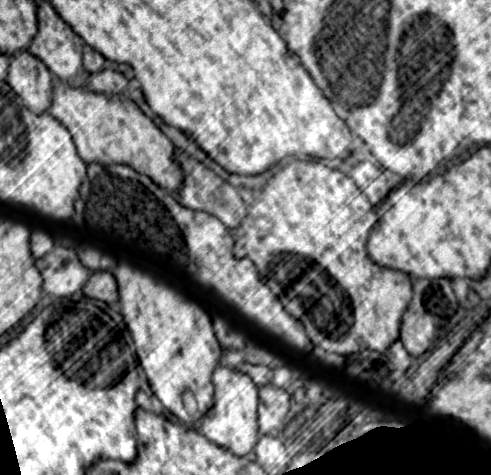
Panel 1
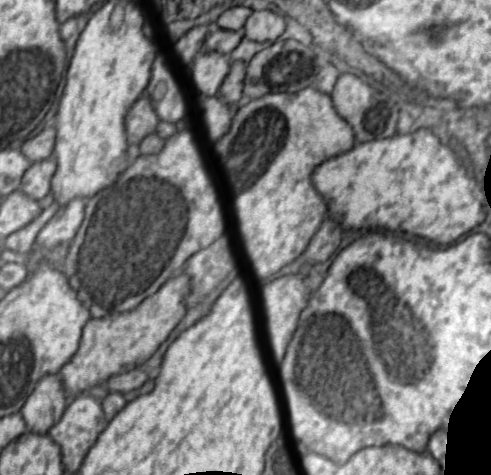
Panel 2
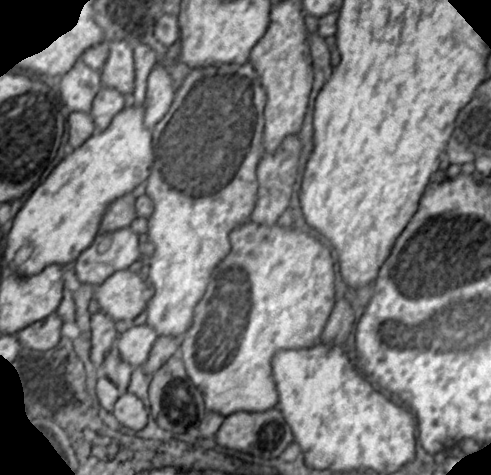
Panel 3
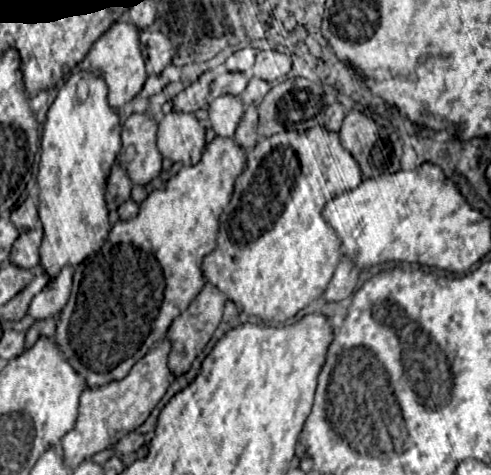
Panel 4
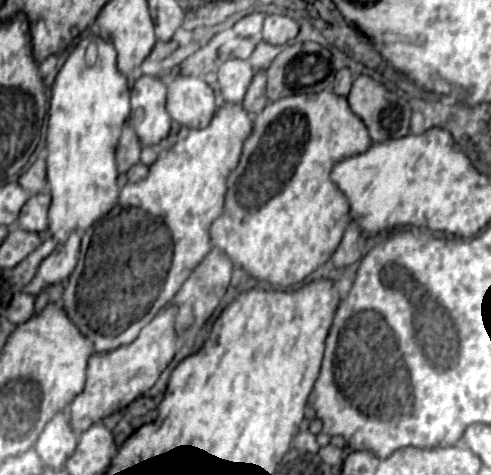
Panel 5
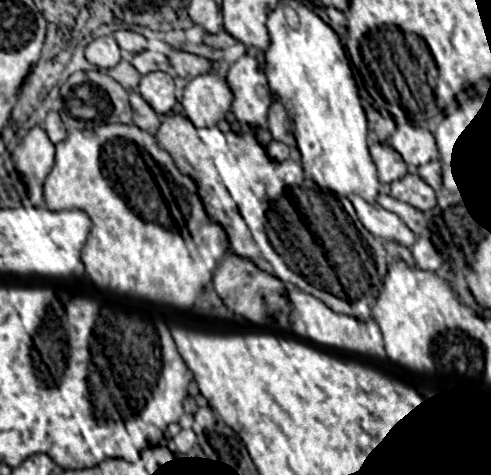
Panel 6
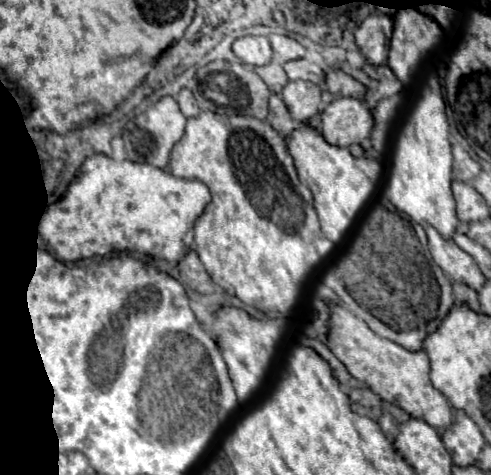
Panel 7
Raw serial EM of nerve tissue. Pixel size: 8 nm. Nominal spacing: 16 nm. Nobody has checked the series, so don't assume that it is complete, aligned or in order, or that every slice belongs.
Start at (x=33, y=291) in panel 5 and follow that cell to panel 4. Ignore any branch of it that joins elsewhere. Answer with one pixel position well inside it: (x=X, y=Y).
(x=50, y=301)

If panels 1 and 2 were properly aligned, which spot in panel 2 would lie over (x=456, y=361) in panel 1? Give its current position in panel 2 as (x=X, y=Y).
(x=387, y=56)

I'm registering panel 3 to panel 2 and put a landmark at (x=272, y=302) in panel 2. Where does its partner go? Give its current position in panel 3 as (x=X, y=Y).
(x=355, y=254)

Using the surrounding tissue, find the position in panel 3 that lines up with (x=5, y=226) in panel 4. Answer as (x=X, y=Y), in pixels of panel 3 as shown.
(x=75, y=104)

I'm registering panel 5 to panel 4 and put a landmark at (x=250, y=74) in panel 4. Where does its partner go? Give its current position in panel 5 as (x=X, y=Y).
(x=259, y=37)

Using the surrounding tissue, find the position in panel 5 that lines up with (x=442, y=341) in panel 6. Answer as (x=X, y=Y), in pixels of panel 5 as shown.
(x=26, y=389)

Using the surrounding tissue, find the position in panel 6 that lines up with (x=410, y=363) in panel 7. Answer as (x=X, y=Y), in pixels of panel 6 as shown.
(x=367, y=339)

